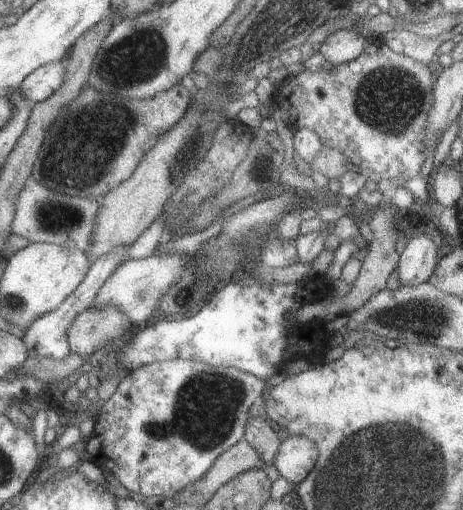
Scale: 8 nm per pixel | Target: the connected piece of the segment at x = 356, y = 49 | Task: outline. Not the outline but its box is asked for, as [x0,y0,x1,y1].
[320,26,368,66]

